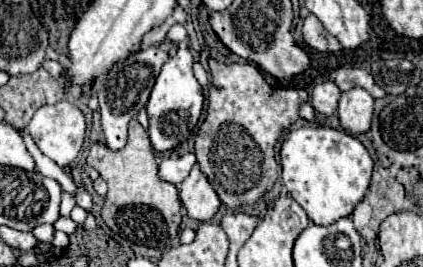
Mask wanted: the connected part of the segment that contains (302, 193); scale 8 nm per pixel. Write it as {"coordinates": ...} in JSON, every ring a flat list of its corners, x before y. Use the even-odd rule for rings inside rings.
{"coordinates":[[302,126,288,130,282,136,280,164,284,188,306,210,308,218,320,226,330,226,352,214,354,206,368,190,374,166,368,150,358,138,344,130,324,126]]}

